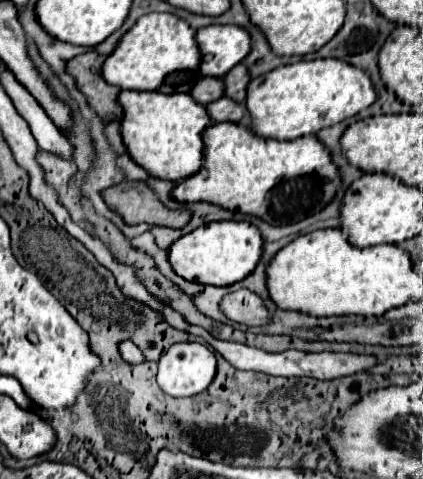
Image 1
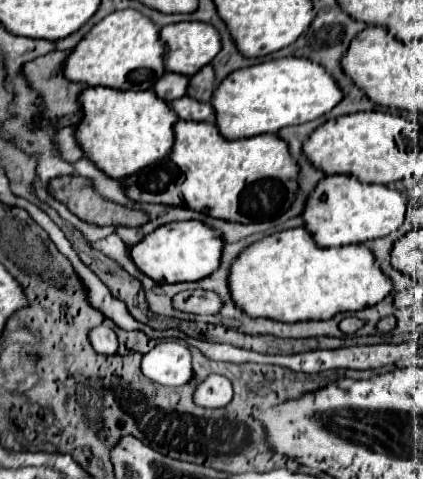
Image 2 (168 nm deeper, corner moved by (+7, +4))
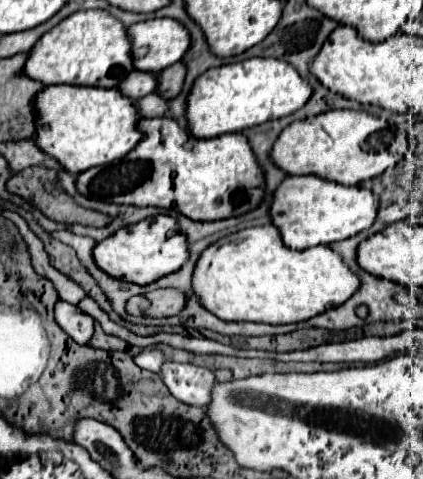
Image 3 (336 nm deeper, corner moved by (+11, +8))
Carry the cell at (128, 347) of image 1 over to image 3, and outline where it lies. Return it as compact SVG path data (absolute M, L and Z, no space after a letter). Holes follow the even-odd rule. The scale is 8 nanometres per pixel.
M59 301L55 307L55 319L63 327L65 333L69 333L79 345L89 345L93 339L93 317L85 315L79 307L73 307L71 303Z

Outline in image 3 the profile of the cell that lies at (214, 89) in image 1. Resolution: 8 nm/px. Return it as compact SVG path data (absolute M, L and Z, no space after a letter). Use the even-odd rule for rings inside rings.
M133 71L125 83L121 83L121 91L129 95L131 99L141 99L149 93L155 93L159 87L159 79L155 73L145 73L145 71Z

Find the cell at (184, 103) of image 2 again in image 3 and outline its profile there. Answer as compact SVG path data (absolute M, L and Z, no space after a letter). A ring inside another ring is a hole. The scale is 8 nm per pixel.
M153 93L153 95L147 95L145 99L139 99L137 107L143 117L163 117L169 113L169 101L159 93Z

